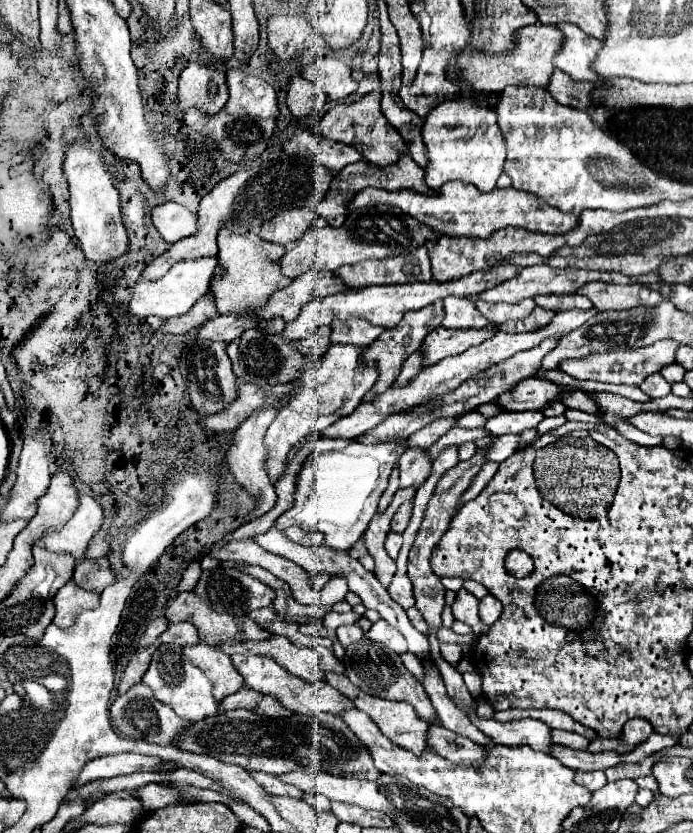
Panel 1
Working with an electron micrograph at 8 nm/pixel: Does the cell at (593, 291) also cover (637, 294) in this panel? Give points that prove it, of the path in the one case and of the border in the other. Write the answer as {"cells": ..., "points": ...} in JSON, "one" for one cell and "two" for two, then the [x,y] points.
{"cells":"one","points":[[607,297]]}

